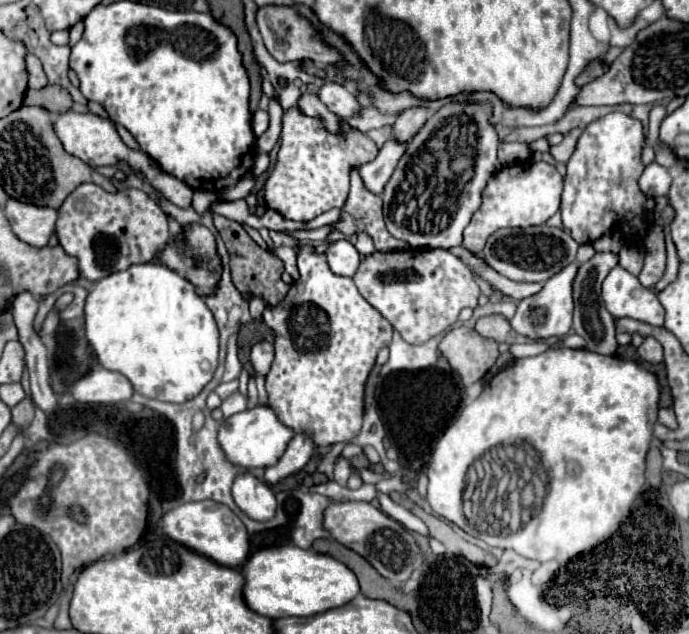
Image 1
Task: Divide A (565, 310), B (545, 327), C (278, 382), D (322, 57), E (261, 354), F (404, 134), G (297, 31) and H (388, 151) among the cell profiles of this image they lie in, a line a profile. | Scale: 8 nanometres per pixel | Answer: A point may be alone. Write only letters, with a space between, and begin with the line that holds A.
A B
C
D G
E
F
H

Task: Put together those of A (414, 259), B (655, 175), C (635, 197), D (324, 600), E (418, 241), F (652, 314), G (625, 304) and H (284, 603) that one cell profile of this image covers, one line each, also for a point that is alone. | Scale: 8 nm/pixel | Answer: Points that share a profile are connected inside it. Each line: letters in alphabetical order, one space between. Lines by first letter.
A
B
C
D H
E
F G

